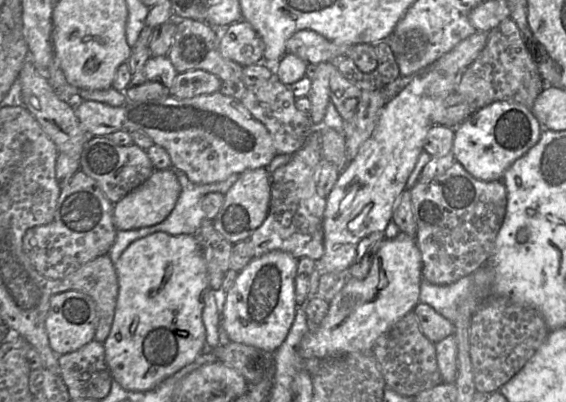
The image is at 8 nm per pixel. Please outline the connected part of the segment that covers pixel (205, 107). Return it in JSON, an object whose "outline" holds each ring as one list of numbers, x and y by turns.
{"outline":[[219,91,186,99,178,99,171,95,142,102,131,102,127,99,127,103,119,107,83,99,74,107,74,112,89,136,107,136,116,131,138,130,144,132,154,144,166,149,172,161,171,168,184,172,188,179,195,184,221,182,232,174,242,174,247,170,265,168,278,155,266,127,251,115,240,100,225,96]]}

